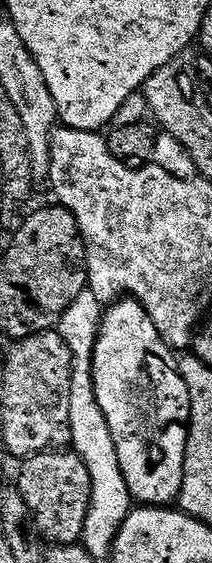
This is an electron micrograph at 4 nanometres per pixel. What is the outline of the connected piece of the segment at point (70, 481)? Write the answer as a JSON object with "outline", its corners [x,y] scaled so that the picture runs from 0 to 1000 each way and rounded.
{"outline":[[[212,799],[127,812],[94,831],[94,869],[85,879],[123,904],[127,915],[170,922],[170,938],[231,959],[231,968],[307,970],[373,968],[396,950],[396,929],[415,918],[415,895],[434,890],[434,858],[415,829],[373,808],[340,799],[316,803],[245,803]]]}

